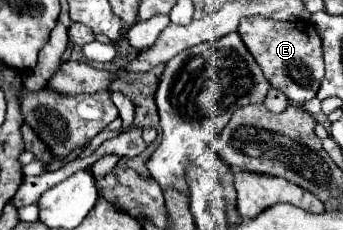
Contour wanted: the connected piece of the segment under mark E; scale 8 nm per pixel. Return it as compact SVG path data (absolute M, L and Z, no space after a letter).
M249 16L241 20L239 34L273 88L299 104L315 98L325 70L321 38L311 22L277 22L263 16Z

